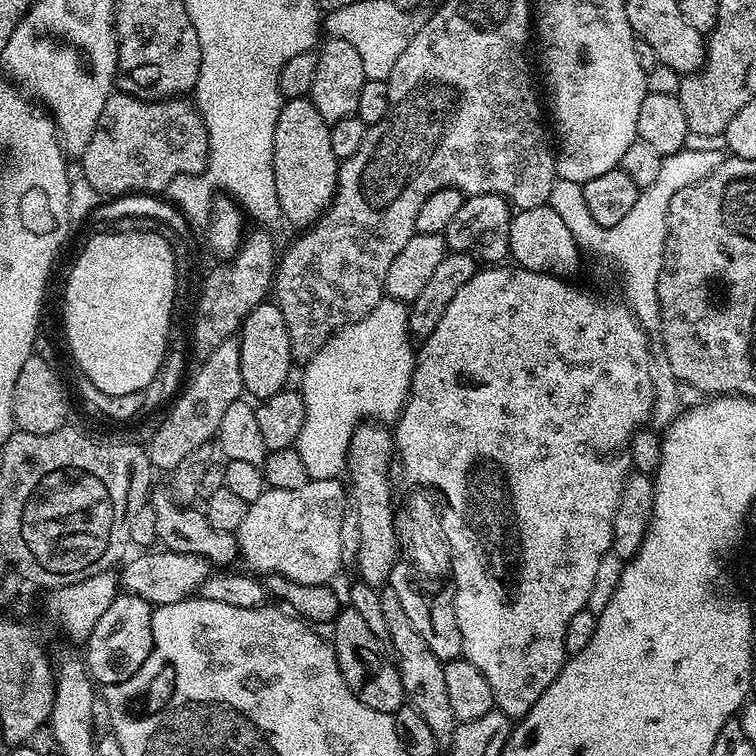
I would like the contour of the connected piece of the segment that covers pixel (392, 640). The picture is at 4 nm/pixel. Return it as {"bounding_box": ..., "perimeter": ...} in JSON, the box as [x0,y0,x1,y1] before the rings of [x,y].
{"bounding_box":[379,586,458,745],"perimeter":[[[391,586],[381,587],[379,593],[382,614],[386,617],[387,643],[390,648],[392,644],[394,663],[402,678],[407,703],[414,710],[418,710],[422,714],[422,718],[426,718],[430,730],[434,730],[437,745],[451,745],[458,722],[454,718],[454,710],[450,710],[450,697],[446,691],[446,674],[444,673],[445,661],[439,660],[434,654],[434,650],[430,650],[430,646],[426,646],[422,634],[418,634],[418,630],[414,630],[414,625],[410,623],[410,618],[406,615],[406,609],[403,608],[402,602],[398,602],[398,594],[394,594]]]}

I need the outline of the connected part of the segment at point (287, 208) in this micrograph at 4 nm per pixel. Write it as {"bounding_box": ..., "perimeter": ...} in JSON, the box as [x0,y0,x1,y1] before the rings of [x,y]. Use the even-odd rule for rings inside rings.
{"bounding_box":[274,96,340,230],"perimeter":[[[308,96],[285,100],[274,126],[274,186],[278,186],[285,221],[297,224],[300,230],[315,224],[332,204],[338,173],[340,164],[330,146],[330,125]]]}

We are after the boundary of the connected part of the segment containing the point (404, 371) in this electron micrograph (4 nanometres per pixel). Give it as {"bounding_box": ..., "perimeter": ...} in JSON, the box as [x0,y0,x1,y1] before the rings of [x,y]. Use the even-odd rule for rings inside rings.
{"bounding_box":[294,298,416,480],"perimeter":[[[391,298],[381,300],[369,316],[334,333],[303,365],[304,381],[298,385],[298,391],[306,406],[306,418],[294,447],[311,479],[334,480],[345,471],[352,435],[365,418],[372,422],[392,422],[404,409],[412,387],[412,371],[416,368],[414,337],[408,331],[408,309],[407,303]]]}

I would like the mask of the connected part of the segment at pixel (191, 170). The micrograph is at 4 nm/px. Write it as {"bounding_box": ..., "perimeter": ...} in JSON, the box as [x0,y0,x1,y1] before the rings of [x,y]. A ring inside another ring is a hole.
{"bounding_box":[78,90,208,198],"perimeter":[[[119,90],[113,91],[112,95],[106,98],[106,106],[102,106],[102,114],[98,114],[98,126],[86,146],[83,156],[79,157],[78,164],[84,167],[82,179],[90,182],[94,190],[99,192],[101,197],[115,198],[126,196],[128,193],[163,193],[163,188],[167,189],[172,181],[179,180],[182,176],[198,176],[207,169],[208,166],[208,135],[206,126],[202,122],[199,112],[196,111],[195,103],[188,98],[173,98],[170,100],[140,100],[136,96],[129,96],[127,92]]]}

